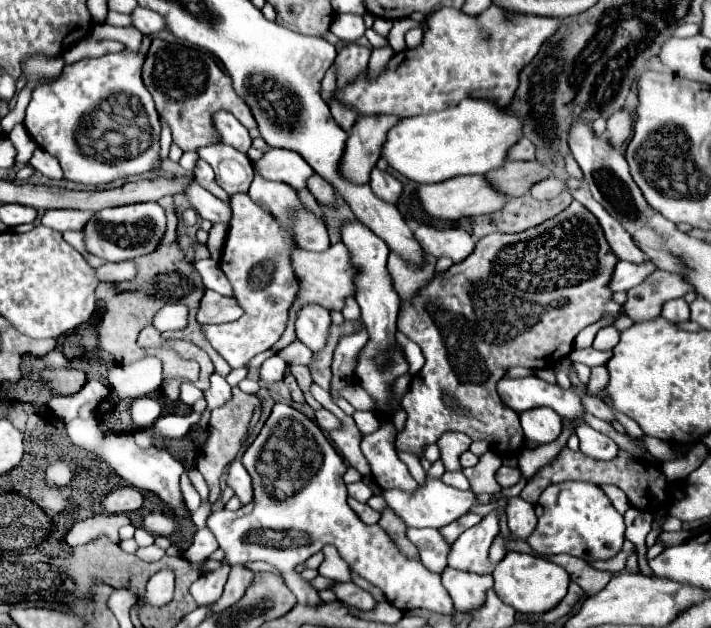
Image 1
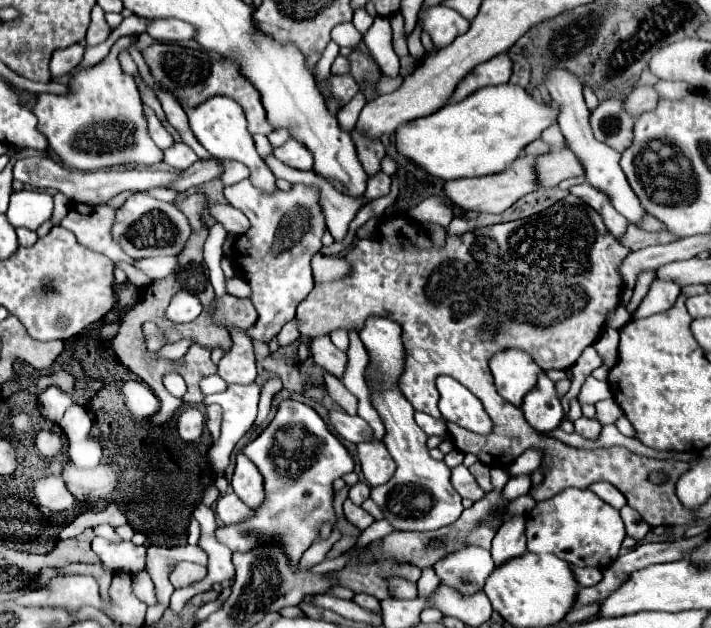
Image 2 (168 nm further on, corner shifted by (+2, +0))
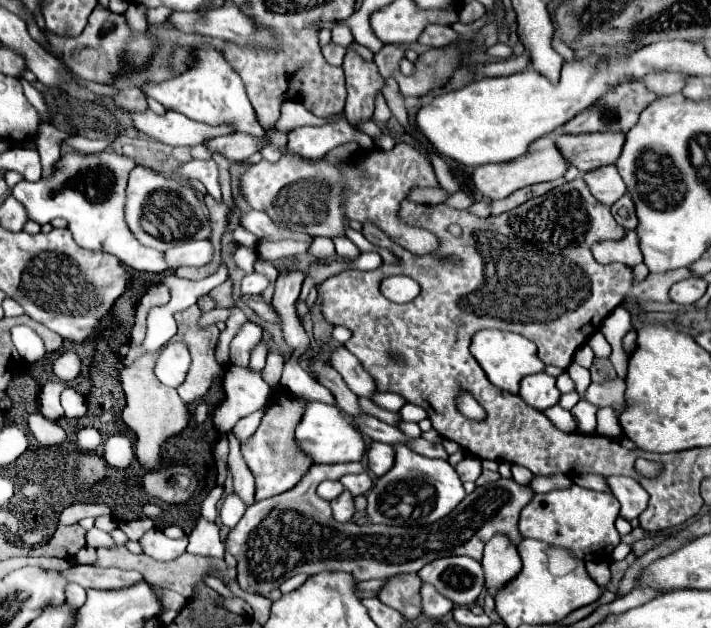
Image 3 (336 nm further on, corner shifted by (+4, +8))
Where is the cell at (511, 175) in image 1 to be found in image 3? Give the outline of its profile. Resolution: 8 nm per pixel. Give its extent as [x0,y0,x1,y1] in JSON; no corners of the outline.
[555,131,623,173]

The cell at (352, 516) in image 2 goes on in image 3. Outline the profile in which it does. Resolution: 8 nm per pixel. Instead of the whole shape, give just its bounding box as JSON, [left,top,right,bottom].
[331,491,355,523]

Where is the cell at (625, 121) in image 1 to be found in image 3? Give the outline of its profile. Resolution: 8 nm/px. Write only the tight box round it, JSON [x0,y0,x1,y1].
[643,71,689,95]

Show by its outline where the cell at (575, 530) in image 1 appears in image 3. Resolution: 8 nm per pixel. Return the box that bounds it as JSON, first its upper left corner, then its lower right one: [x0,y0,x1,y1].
[519,485,621,561]

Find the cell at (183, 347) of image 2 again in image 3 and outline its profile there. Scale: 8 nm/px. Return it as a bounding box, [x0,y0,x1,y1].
[199,308,231,328]

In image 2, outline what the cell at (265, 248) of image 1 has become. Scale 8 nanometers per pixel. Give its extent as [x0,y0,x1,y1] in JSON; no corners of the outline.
[225,179,325,343]

